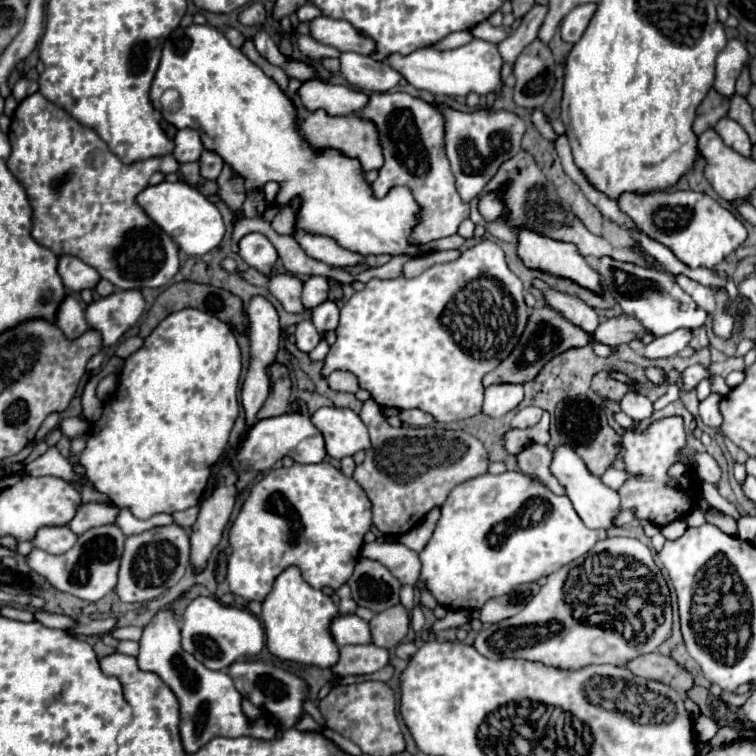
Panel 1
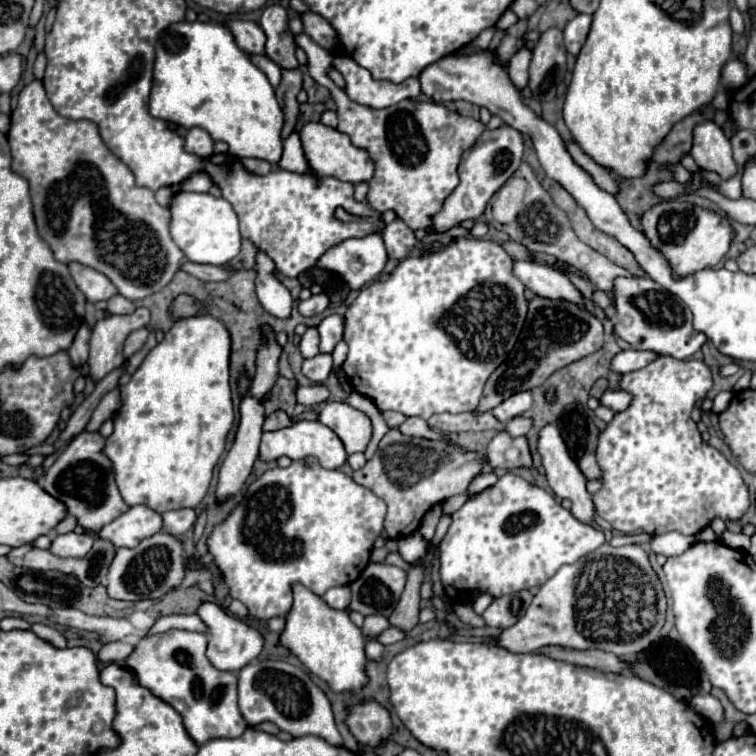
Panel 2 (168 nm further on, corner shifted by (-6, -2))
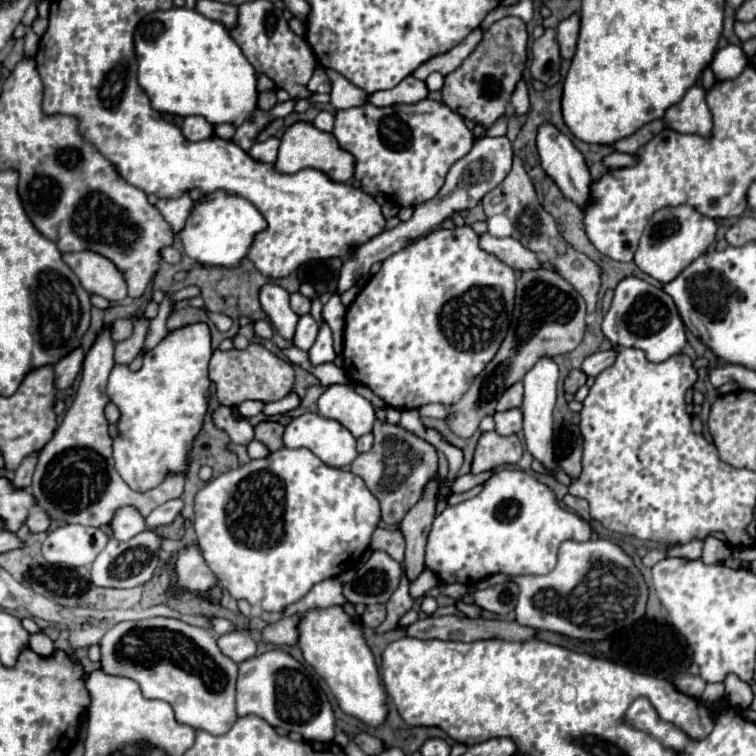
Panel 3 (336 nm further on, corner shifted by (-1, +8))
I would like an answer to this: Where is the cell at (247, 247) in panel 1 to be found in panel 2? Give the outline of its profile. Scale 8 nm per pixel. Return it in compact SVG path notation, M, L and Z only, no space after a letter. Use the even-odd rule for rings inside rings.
M258 252L256 256L256 294L258 300L262 304L262 308L276 316L276 318L290 318L292 312L292 296L290 292L278 282L278 278L274 276L274 262L264 254Z

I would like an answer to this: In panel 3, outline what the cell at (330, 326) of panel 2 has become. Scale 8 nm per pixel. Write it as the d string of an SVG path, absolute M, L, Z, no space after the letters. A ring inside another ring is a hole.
M323 322L319 326L319 336L309 350L309 360L311 360L311 364L323 364L323 362L331 362L333 358L335 358L335 350L333 350L331 328L327 322Z

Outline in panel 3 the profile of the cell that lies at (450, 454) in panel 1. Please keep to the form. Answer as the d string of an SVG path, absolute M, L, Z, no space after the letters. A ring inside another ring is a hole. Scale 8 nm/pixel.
M375 422L373 428L373 448L365 454L359 454L351 462L351 472L363 478L367 488L381 504L381 520L387 526L399 524L405 514L421 500L425 486L431 480L439 480L439 456L437 448L425 442L423 438L391 424Z

